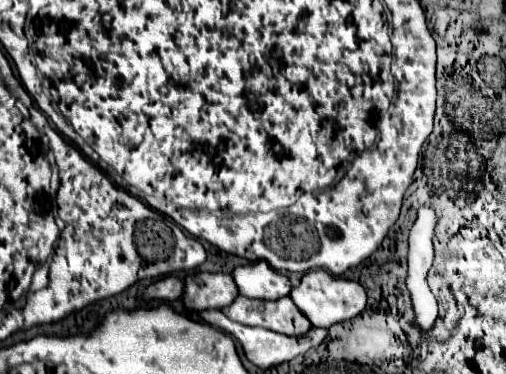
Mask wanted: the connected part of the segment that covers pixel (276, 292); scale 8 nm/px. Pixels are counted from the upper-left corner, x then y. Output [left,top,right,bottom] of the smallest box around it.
[233,262,291,300]

